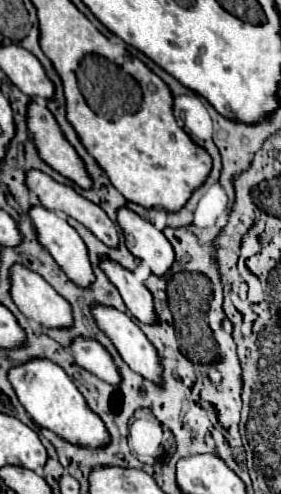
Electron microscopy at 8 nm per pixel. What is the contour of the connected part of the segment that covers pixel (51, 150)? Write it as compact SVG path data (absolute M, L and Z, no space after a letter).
M35 97L33 105L29 105L29 133L33 133L37 149L41 149L41 157L45 157L47 165L53 165L53 169L75 181L81 189L93 187L83 159L65 139L53 113L47 109L47 101L41 97Z

